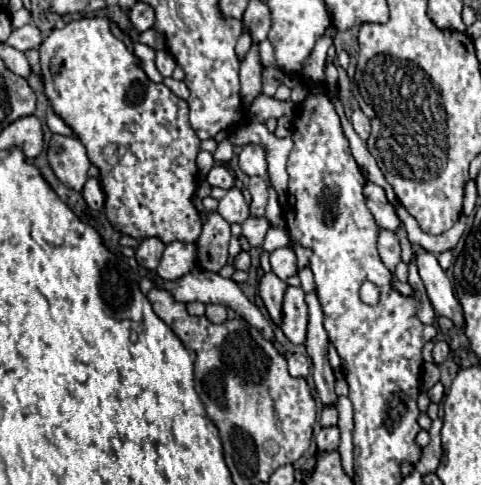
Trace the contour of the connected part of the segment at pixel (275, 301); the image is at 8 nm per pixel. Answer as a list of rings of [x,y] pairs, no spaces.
[[[265,272],[259,280],[259,296],[265,302],[265,308],[275,324],[281,324],[281,306],[283,306],[283,294],[287,284],[277,278],[273,272]]]

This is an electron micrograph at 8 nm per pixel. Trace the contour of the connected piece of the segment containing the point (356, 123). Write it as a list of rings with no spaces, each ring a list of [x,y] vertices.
[[[355,110],[353,116],[351,116],[351,122],[353,122],[353,128],[355,132],[361,136],[361,138],[369,138],[369,132],[371,132],[371,124],[369,124],[369,118],[361,112],[361,110]]]

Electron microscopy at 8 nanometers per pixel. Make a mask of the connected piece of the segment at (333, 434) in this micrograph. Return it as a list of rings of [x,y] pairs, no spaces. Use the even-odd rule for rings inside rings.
[[[331,426],[331,428],[323,428],[317,436],[317,448],[319,452],[333,452],[339,448],[339,428]]]

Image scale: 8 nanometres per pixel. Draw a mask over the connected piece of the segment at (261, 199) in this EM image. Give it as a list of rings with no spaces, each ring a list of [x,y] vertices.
[[[251,176],[247,190],[251,194],[251,216],[265,216],[265,206],[267,206],[267,180],[261,176]]]

